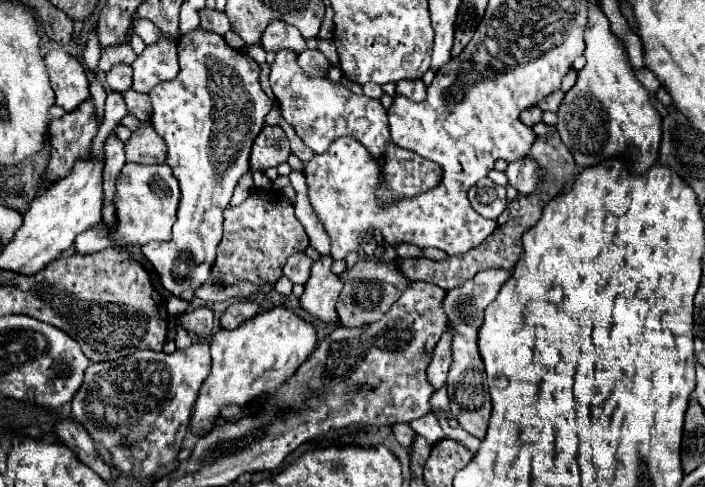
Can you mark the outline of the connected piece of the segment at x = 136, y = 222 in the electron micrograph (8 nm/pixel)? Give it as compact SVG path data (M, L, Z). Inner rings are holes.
M126 162L116 176L116 226L110 228L108 238L112 244L132 244L144 246L152 240L170 240L172 224L176 222L176 208L180 202L178 180L166 164L136 164Z

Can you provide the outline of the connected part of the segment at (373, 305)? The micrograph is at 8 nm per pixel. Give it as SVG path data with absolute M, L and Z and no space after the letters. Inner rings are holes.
M370 256L360 258L352 268L346 268L342 272L342 278L344 278L344 290L340 294L336 310L340 324L350 328L358 328L380 320L380 316L384 316L384 312L388 312L388 308L400 298L404 288L408 288L408 280L400 272L396 262L376 262Z

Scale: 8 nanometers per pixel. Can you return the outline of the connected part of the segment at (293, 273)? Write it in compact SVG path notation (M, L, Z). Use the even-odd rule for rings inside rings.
M300 252L288 258L284 266L284 276L288 276L294 284L304 284L310 276L310 268L312 268L312 260L304 252Z

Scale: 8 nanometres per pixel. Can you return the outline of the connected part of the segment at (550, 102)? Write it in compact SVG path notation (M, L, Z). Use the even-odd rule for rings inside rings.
M554 92L554 94L550 94L550 96L546 96L546 100L542 102L538 102L538 108L540 110L552 110L552 112L556 112L556 108L560 106L560 100L562 100L562 96L564 96L564 92Z

